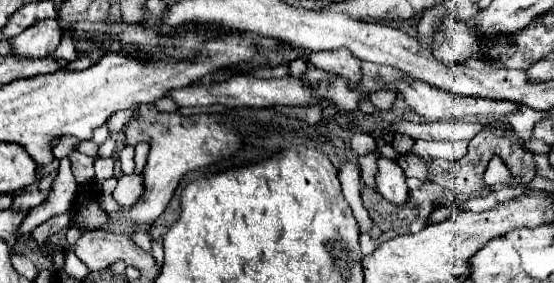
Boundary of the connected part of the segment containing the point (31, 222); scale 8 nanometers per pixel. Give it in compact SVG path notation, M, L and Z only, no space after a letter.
M62 157L60 159L60 169L58 169L58 177L52 185L52 193L50 197L30 209L28 217L24 219L24 223L20 225L20 235L22 233L30 233L32 229L36 229L38 225L42 225L46 219L50 219L52 215L60 215L60 213L66 213L70 207L72 207L72 201L74 201L74 193L76 193L76 179L72 175L72 169L70 169L70 159L68 157Z

